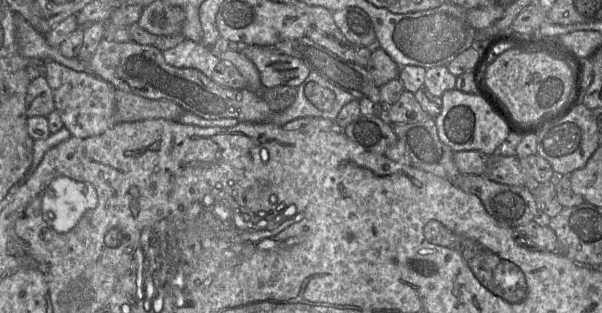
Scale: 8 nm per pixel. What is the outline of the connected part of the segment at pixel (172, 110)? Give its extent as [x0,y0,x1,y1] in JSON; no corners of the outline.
[115,90,185,122]

